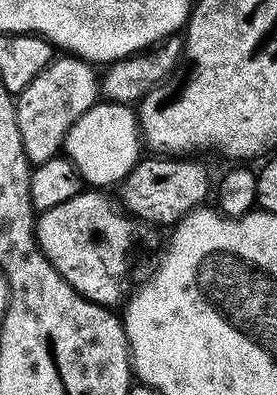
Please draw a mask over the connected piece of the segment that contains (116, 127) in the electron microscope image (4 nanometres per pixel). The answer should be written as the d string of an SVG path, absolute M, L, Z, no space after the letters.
M102 99L87 113L80 115L80 119L76 119L66 136L64 153L77 167L78 174L87 186L114 187L134 170L143 149L144 142L140 136L137 112L131 106Z

